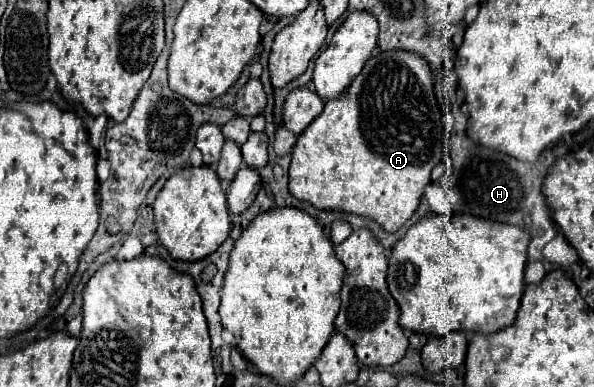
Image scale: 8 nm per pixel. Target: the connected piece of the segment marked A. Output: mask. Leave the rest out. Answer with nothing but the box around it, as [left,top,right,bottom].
[290,50,442,232]

